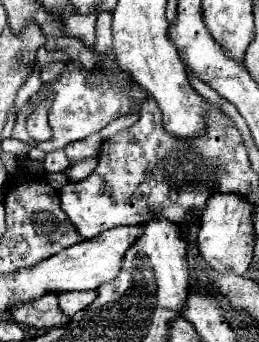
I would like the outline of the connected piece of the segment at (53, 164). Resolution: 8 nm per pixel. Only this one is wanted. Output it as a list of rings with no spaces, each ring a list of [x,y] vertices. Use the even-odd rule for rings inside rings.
[[[63,149],[48,153],[43,161],[46,173],[64,172],[69,167],[68,158]]]

